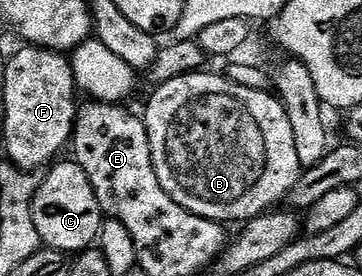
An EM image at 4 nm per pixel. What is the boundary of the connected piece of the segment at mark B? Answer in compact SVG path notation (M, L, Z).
M207 71L190 72L186 76L176 76L172 80L165 80L159 85L160 88L153 94L148 102L148 109L142 112L142 119L152 147L152 161L154 170L158 174L158 182L162 182L162 190L170 194L178 206L182 206L188 212L201 216L203 220L214 220L217 222L229 222L228 220L255 221L257 216L265 215L269 210L275 209L279 200L283 201L292 188L297 187L302 180L302 169L298 162L298 150L294 142L294 130L290 126L288 113L284 111L283 103L275 95L267 91L247 89L246 86L236 85L227 79L224 74L218 76L207 76Z

